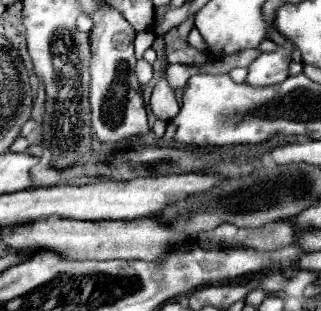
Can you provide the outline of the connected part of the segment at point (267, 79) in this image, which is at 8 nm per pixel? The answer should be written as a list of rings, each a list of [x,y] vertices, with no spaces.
[[[284,44],[284,50],[276,50],[276,52],[266,52],[260,54],[248,68],[248,76],[246,76],[246,84],[254,86],[254,88],[262,88],[262,86],[274,86],[280,84],[288,78],[288,64],[290,60],[290,50],[292,44]]]

